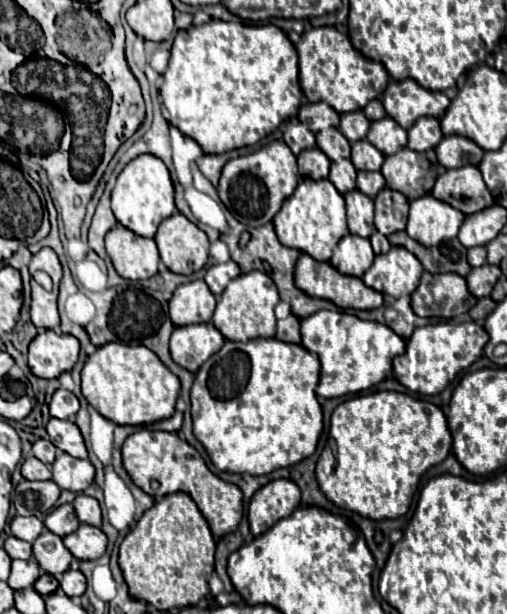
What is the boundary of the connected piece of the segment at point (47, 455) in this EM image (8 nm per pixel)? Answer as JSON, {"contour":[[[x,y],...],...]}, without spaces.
{"contour":[[[36,440],[34,446],[32,446],[32,454],[40,460],[40,462],[46,462],[46,466],[50,466],[54,462],[54,444],[50,440]]]}

